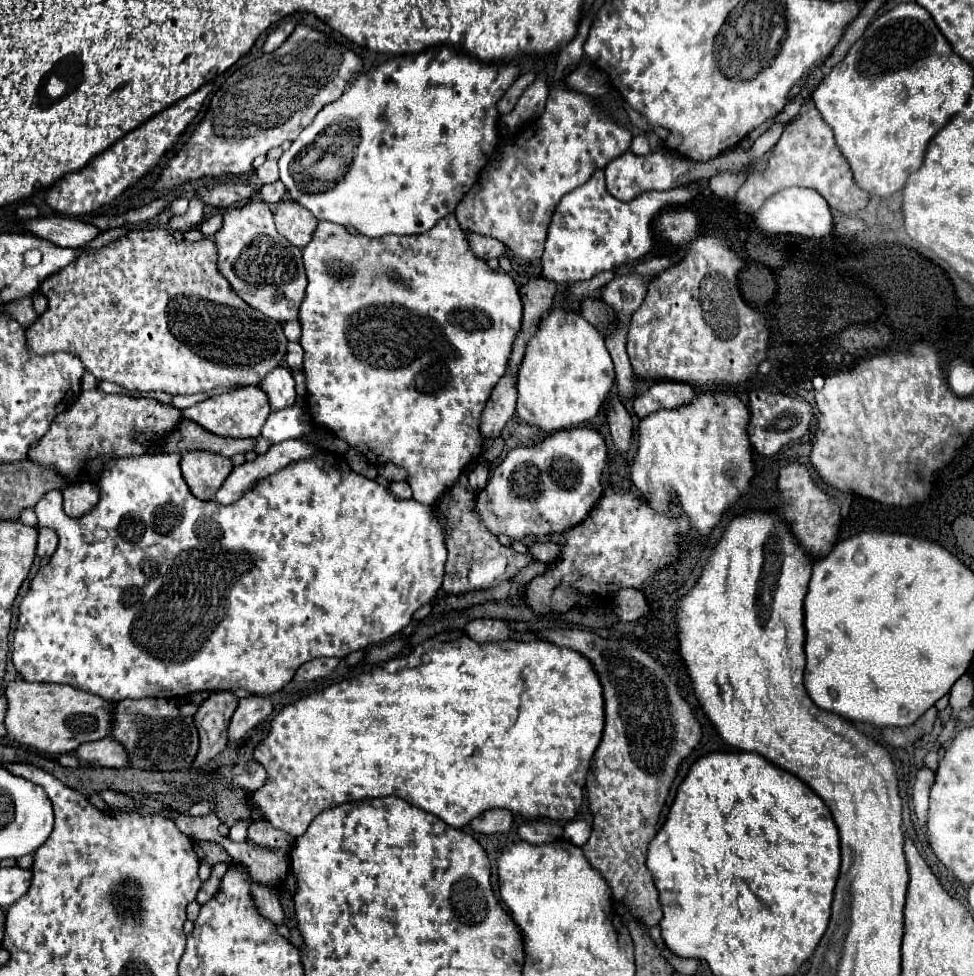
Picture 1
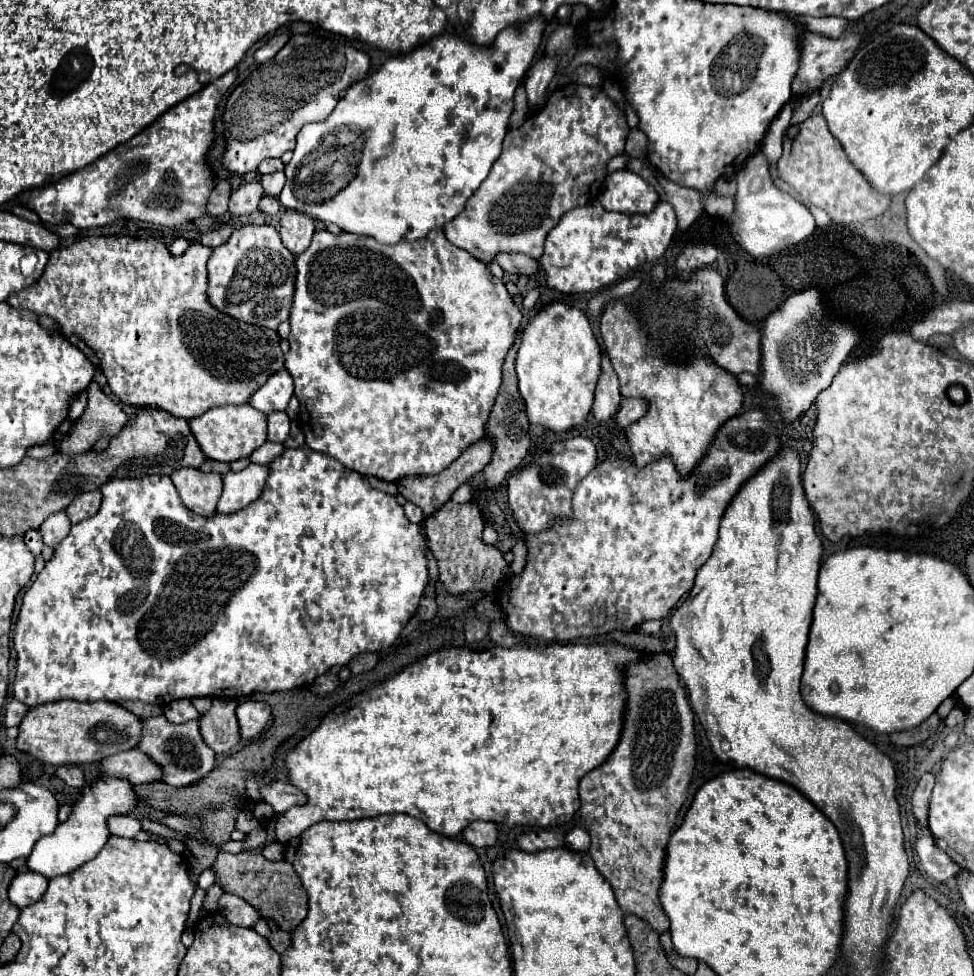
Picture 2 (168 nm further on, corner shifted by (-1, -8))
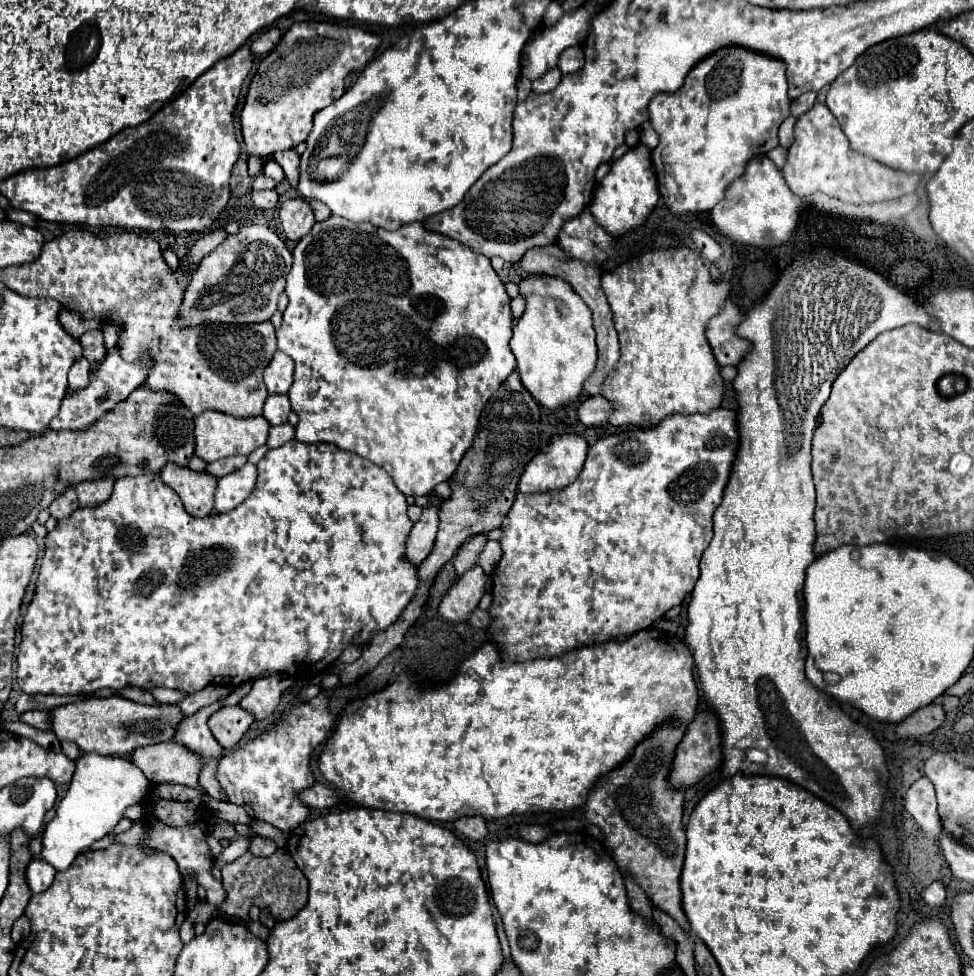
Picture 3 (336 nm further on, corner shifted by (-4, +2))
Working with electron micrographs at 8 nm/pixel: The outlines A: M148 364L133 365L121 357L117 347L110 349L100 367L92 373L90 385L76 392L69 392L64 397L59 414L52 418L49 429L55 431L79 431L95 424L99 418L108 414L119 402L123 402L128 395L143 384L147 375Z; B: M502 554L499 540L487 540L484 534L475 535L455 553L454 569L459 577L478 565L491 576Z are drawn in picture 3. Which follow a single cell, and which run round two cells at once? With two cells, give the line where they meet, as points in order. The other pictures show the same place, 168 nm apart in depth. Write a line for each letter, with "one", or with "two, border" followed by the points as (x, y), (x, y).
A: one
B: two, border (487, 540), (477, 558), (477, 564)

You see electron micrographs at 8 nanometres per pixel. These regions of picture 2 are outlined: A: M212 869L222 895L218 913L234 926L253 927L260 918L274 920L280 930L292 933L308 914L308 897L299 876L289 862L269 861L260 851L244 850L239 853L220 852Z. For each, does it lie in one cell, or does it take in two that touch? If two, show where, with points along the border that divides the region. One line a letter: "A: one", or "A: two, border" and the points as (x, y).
A: two, border (222, 893), (229, 892), (244, 899), (260, 917)

